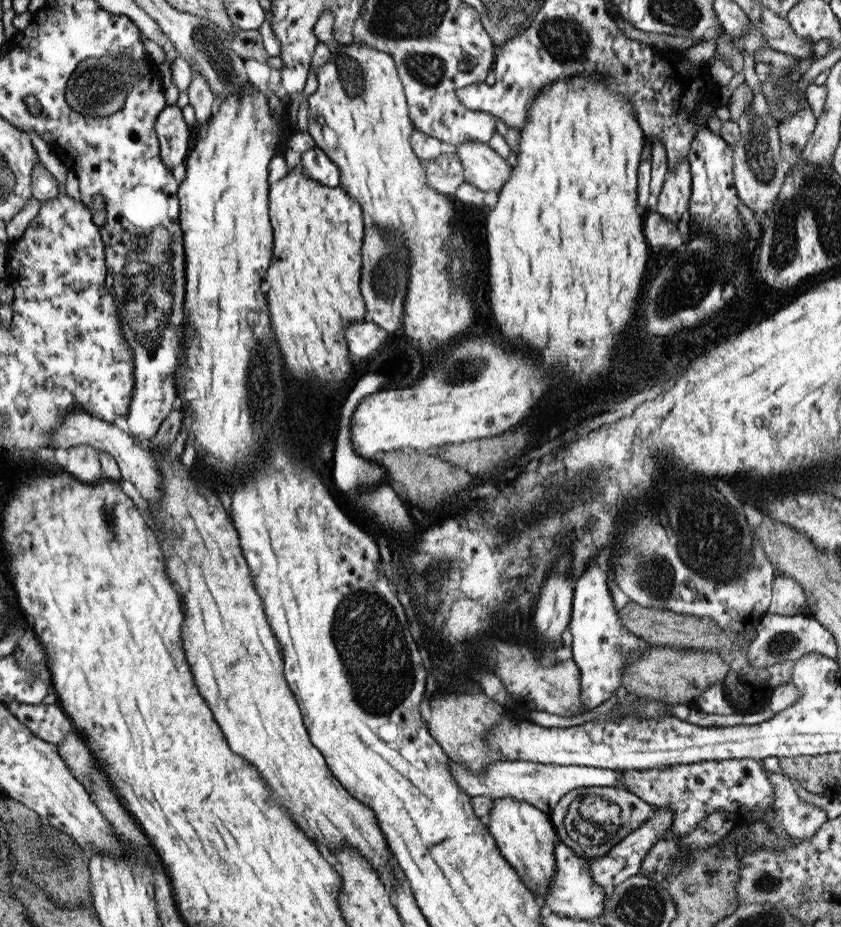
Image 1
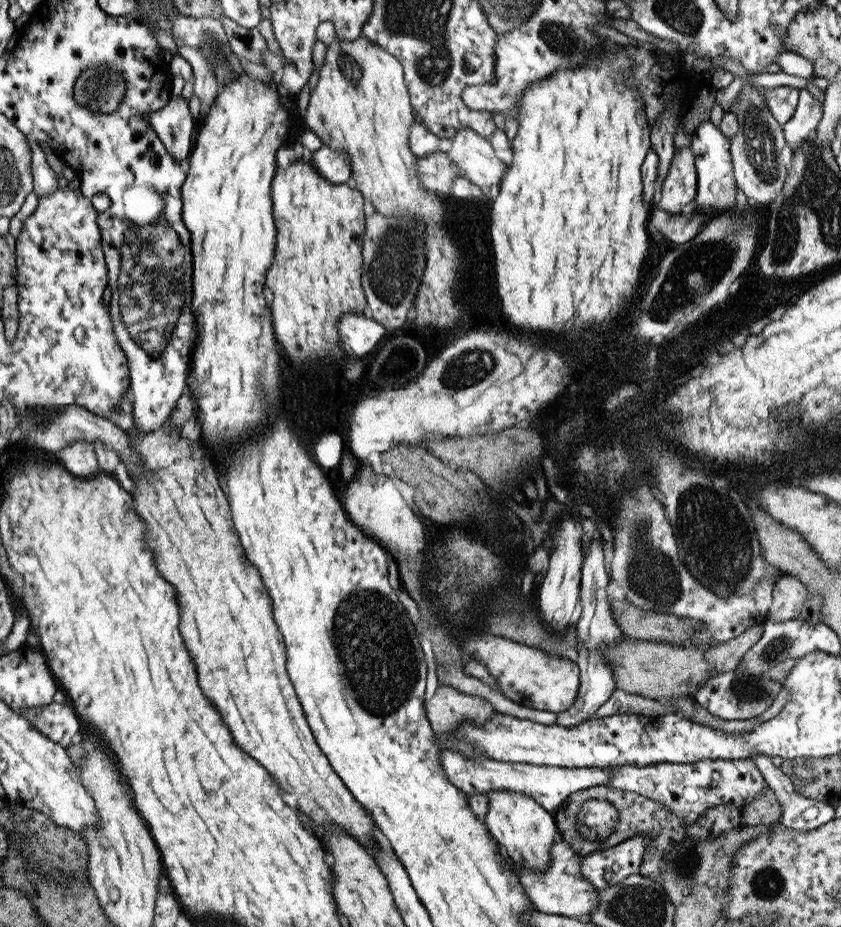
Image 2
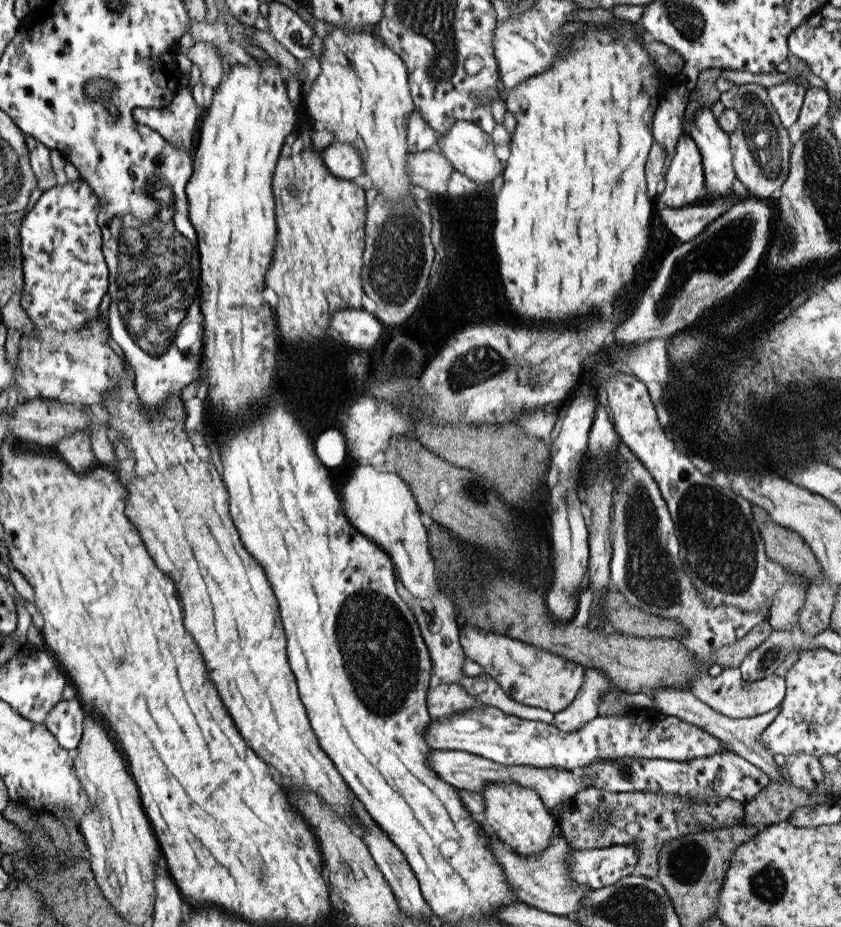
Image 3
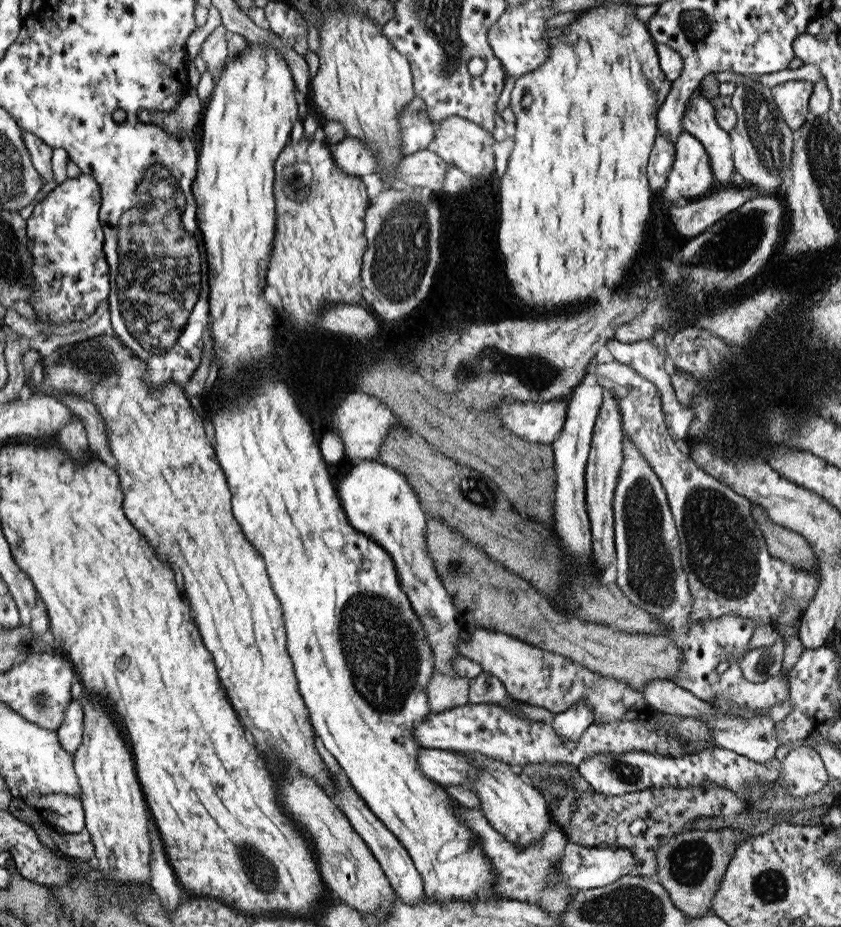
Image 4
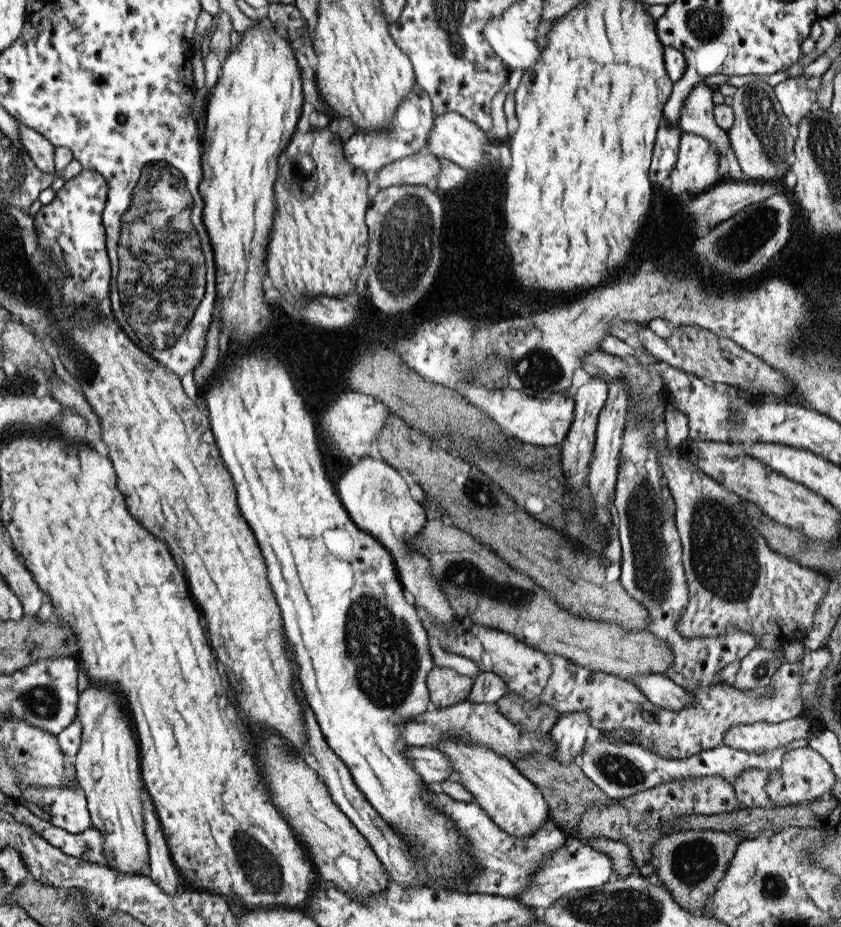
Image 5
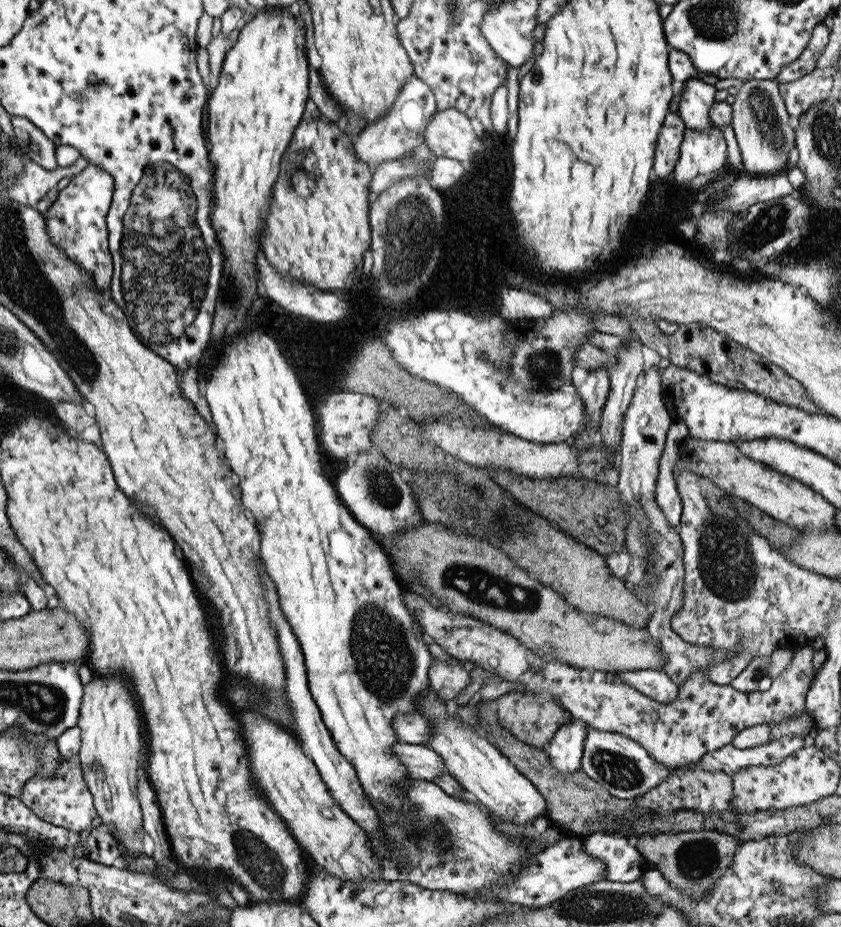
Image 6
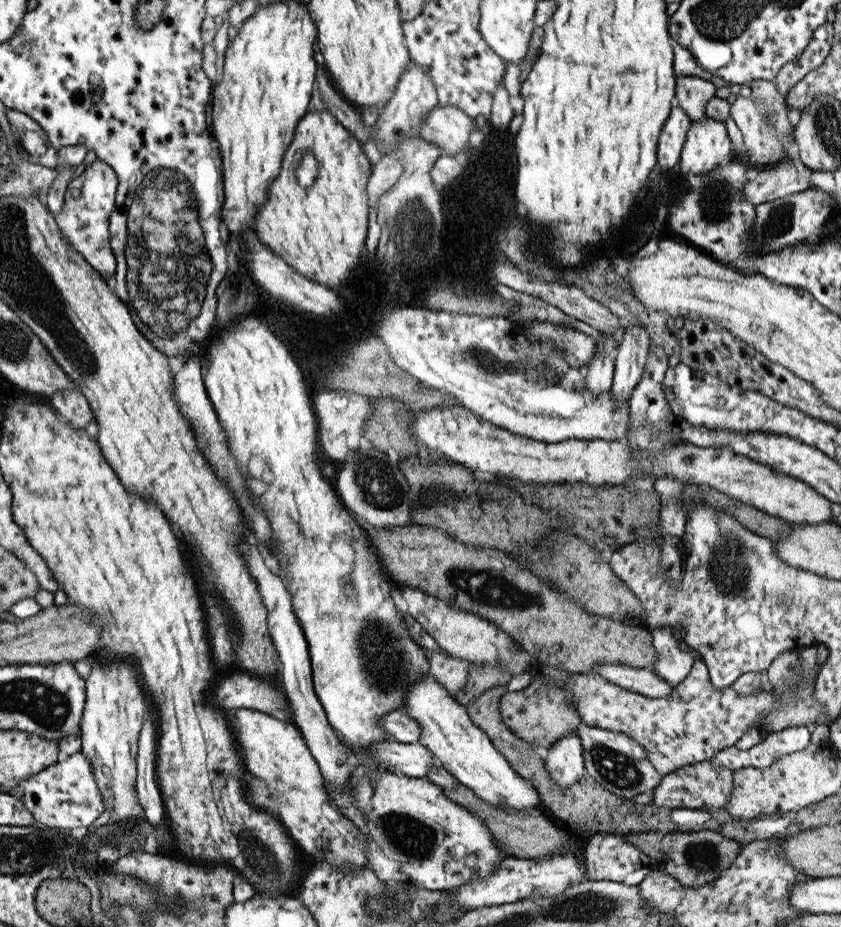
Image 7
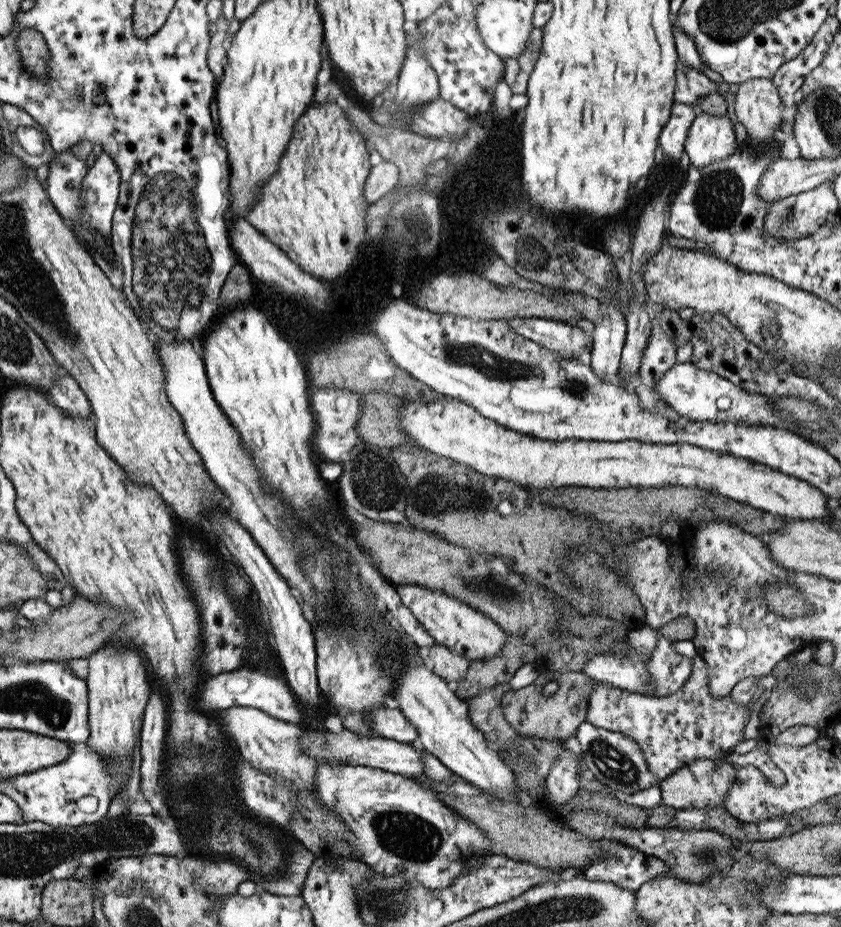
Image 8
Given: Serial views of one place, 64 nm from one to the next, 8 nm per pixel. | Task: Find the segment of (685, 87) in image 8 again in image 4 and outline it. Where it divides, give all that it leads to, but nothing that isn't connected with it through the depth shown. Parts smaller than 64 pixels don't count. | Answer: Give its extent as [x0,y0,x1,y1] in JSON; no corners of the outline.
[682,88,735,189]

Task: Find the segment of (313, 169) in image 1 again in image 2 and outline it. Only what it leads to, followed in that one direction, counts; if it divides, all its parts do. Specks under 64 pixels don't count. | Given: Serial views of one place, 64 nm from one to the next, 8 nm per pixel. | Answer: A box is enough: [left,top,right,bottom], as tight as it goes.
[306,146,351,184]

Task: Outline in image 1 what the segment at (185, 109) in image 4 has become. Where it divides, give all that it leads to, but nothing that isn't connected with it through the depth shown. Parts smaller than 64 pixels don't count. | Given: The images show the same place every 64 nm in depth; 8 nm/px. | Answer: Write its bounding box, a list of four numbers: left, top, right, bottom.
[155,105,190,180]

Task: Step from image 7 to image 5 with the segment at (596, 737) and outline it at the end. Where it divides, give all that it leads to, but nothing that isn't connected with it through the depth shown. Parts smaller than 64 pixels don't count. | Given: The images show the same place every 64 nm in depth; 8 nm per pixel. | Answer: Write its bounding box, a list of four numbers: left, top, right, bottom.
[580,736,784,799]

